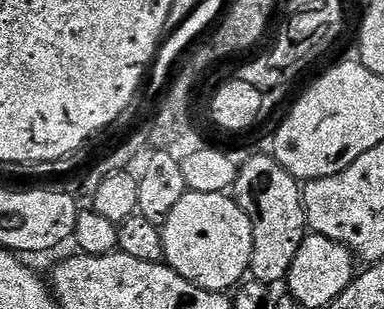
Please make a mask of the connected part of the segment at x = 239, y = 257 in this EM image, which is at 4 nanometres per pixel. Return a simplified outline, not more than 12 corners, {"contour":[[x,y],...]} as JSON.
{"contour":[[189,190],[165,217],[165,262],[229,292],[253,222],[228,193]]}

